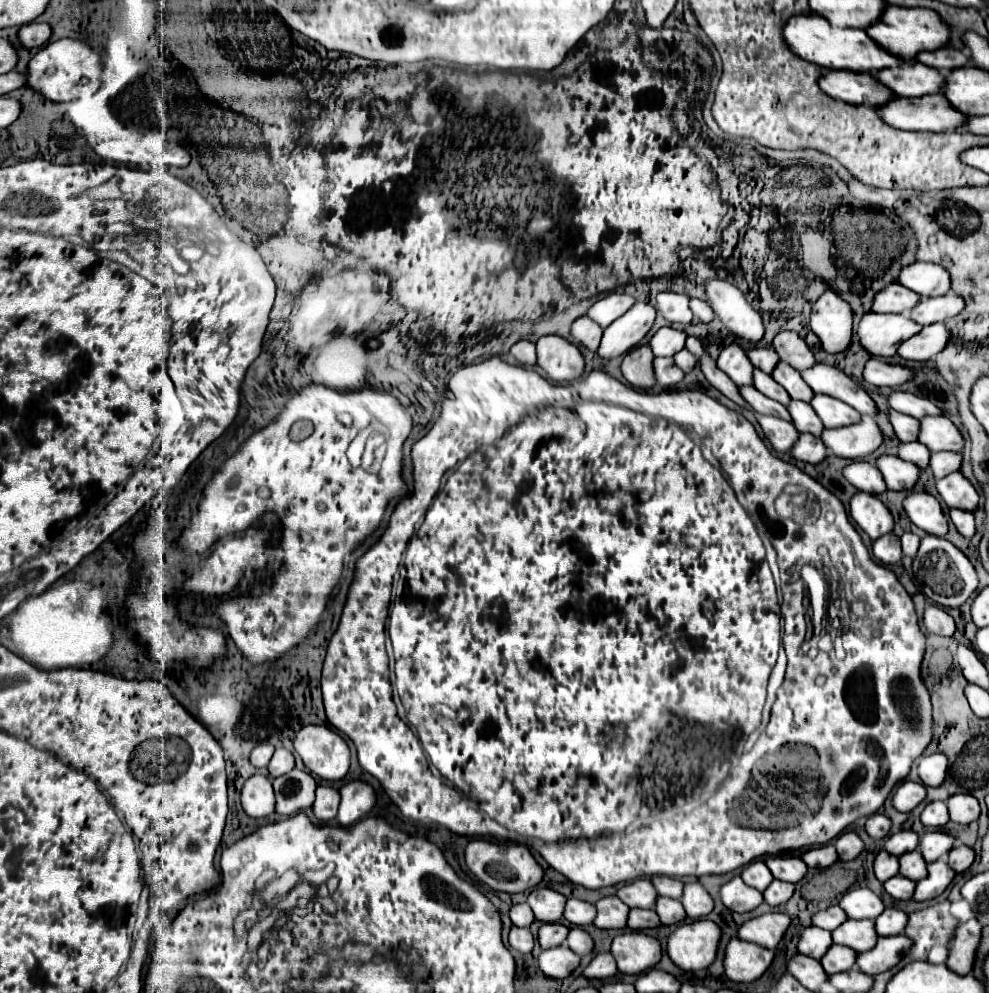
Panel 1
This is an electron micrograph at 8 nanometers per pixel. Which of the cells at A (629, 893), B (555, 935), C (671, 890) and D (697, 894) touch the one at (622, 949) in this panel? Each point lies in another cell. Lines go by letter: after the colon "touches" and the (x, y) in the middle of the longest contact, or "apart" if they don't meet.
A: apart
B: apart
C: apart
D: apart

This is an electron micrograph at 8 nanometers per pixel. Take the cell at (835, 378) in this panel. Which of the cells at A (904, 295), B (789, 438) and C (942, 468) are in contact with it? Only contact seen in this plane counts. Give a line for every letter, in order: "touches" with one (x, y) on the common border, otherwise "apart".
A: apart
B: apart
C: apart

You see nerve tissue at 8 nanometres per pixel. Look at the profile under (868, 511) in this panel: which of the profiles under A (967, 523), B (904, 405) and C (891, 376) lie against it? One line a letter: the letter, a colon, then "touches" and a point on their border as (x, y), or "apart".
A: apart
B: apart
C: apart

